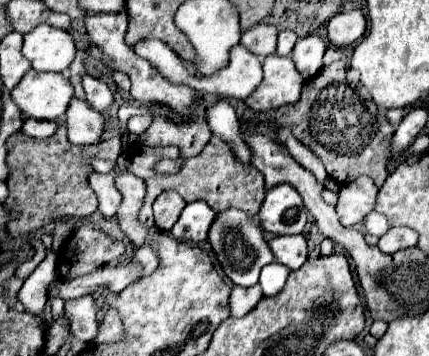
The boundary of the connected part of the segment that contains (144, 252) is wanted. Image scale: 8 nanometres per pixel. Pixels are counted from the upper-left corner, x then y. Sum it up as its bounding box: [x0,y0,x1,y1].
[134,246,158,276]

